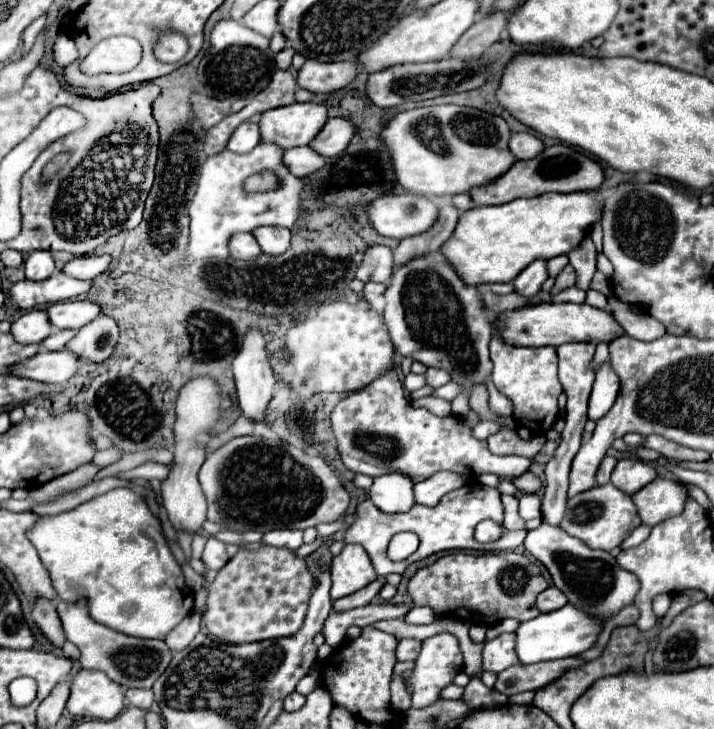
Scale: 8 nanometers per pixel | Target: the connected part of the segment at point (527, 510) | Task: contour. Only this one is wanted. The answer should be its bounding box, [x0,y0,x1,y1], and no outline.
[518,493,542,519]

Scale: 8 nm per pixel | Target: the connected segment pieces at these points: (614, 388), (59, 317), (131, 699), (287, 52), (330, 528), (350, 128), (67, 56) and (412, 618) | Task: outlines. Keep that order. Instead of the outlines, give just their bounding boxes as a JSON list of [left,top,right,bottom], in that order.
[[588,363,620,419],[48,301,100,329],[126,689,154,709],[276,47,294,69],[316,517,346,537],[310,117,356,157],[52,33,78,67],[404,607,438,625]]

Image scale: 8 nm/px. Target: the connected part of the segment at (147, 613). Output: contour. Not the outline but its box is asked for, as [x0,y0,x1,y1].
[28,487,194,639]

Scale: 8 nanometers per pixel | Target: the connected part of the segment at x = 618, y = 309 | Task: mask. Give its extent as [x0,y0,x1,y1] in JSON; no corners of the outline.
[606,295,666,341]

